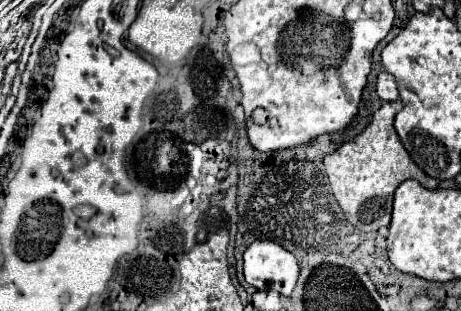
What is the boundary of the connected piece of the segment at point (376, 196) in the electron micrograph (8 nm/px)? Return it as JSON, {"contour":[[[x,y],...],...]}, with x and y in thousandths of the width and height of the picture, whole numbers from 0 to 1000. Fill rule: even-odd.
{"contour":[[[870,325],[831,331],[822,357],[813,357],[800,408],[774,434],[766,453],[744,460],[727,492],[714,492],[701,518],[722,627],[744,672],[753,711],[779,743],[818,743],[822,730],[839,730],[848,711],[852,672],[852,621],[879,576],[900,576],[918,601],[944,608],[948,582],[926,569],[887,505],[866,434],[852,415],[852,383],[870,357]]]}

